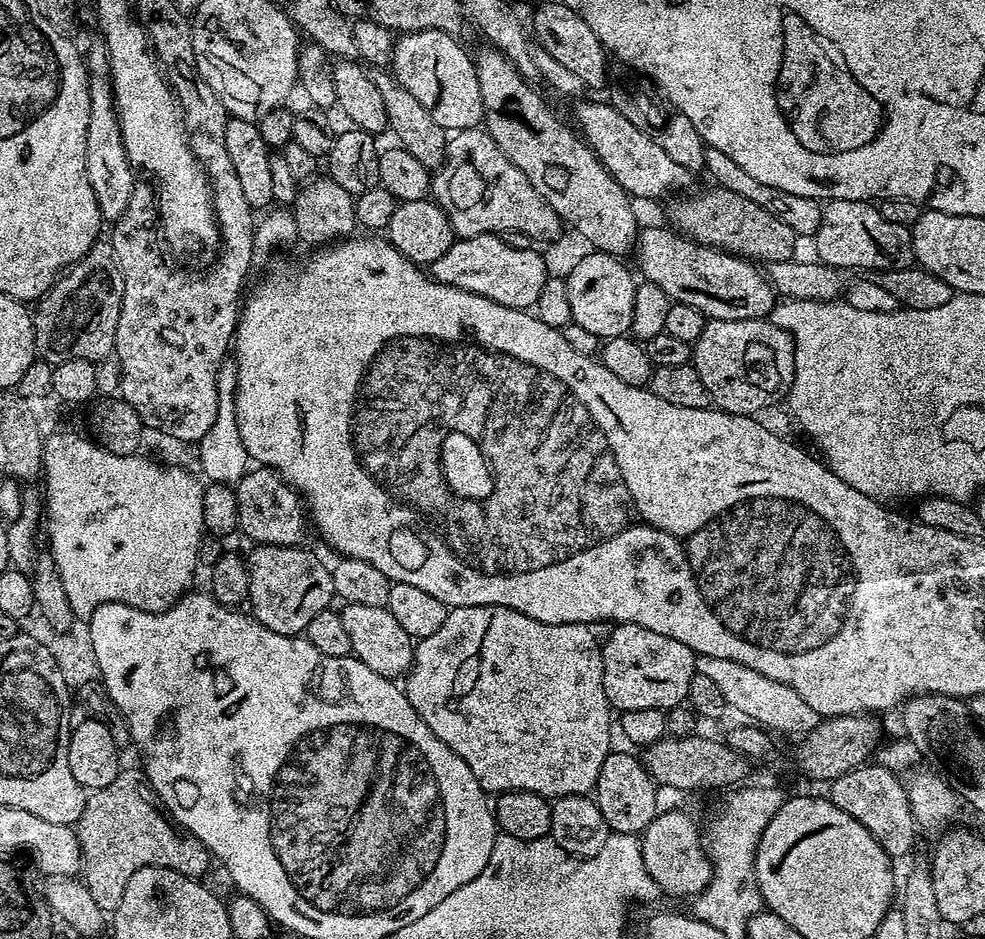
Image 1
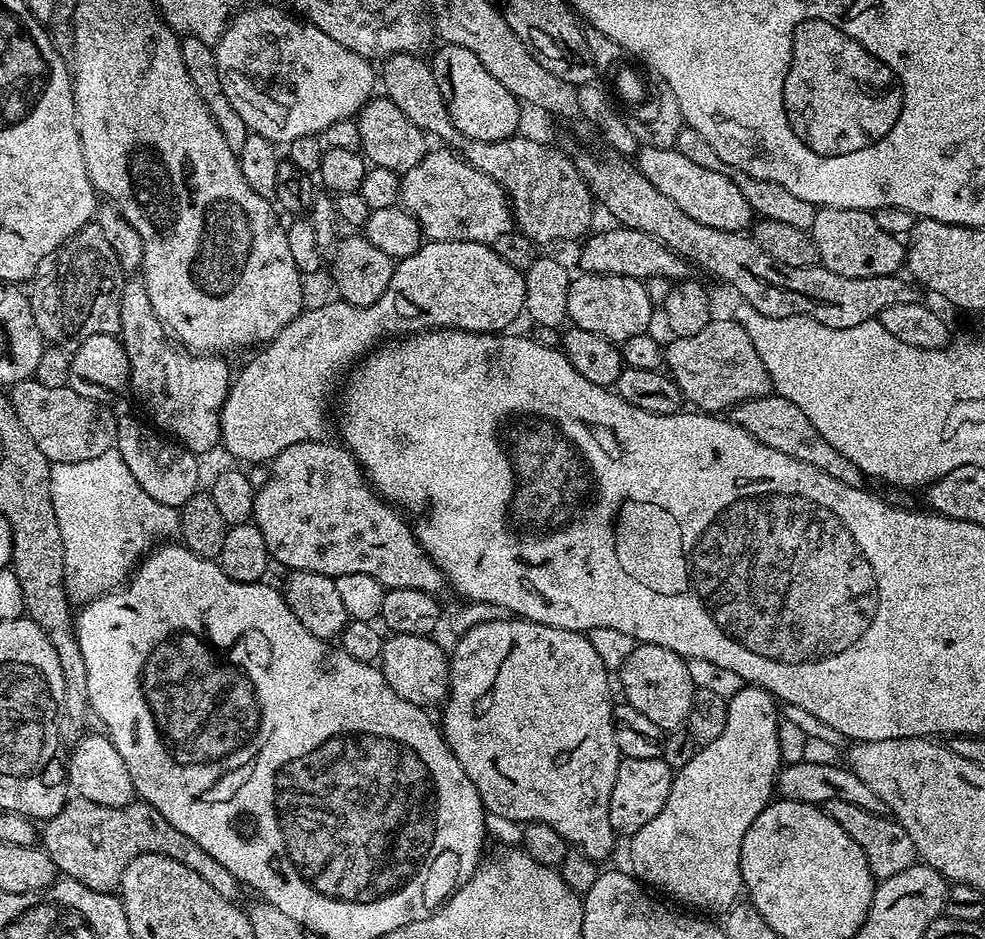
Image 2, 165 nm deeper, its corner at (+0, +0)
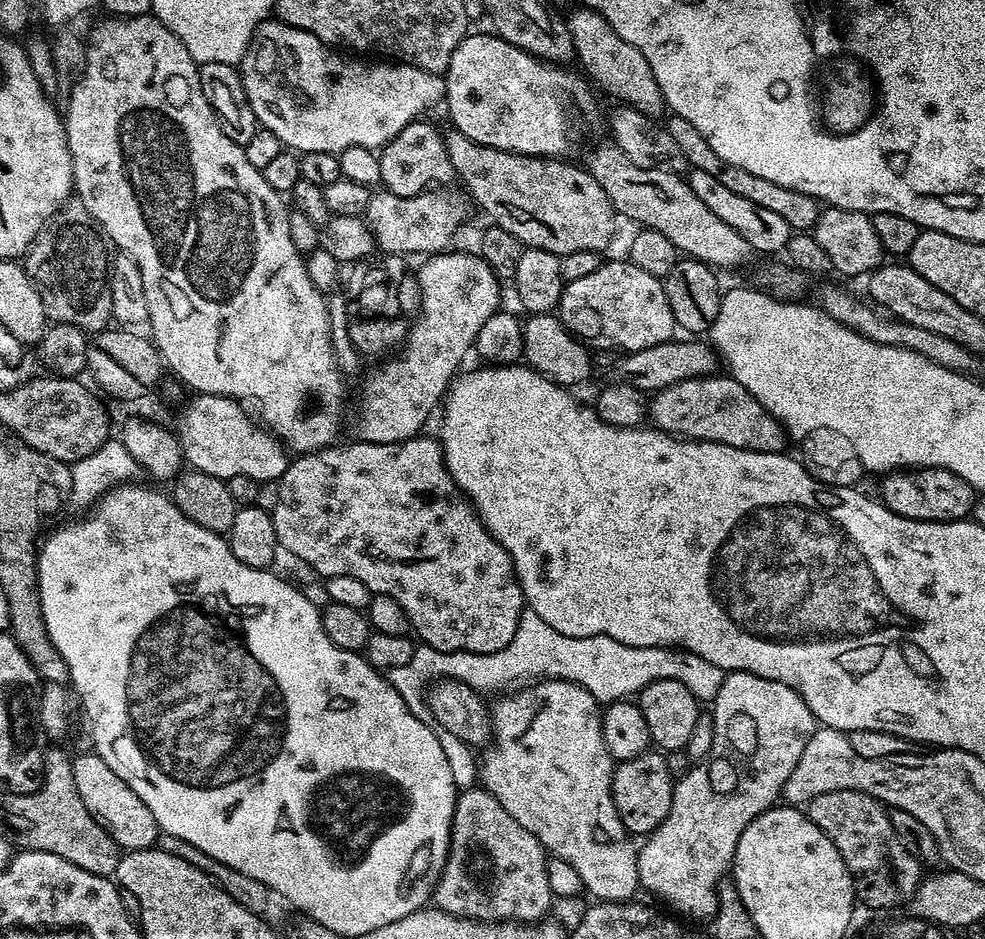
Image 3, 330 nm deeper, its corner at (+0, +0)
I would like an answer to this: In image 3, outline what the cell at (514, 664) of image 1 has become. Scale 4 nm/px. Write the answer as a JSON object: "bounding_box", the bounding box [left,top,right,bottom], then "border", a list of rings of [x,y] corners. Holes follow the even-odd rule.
{"bounding_box":[479,680,640,902],"border":[[[569,680],[533,682],[521,687],[519,690],[513,691],[511,694],[501,695],[497,700],[500,701],[497,702],[496,708],[494,704],[490,712],[492,717],[492,738],[482,752],[484,757],[480,760],[479,783],[490,794],[494,794],[494,798],[498,798],[498,802],[502,802],[506,814],[510,814],[510,818],[514,818],[514,822],[518,822],[523,828],[530,830],[530,834],[534,834],[534,838],[538,838],[538,842],[544,847],[545,853],[562,858],[562,862],[570,862],[570,866],[574,866],[578,878],[582,878],[589,897],[591,897],[590,895],[596,896],[592,898],[600,902],[631,901],[635,897],[632,895],[638,892],[640,888],[638,858],[636,857],[638,844],[634,839],[633,833],[629,832],[628,827],[622,822],[622,818],[618,818],[618,810],[614,806],[614,798],[612,797],[612,770],[614,761],[612,755],[606,750],[606,742],[602,738],[601,705],[585,688]]]}

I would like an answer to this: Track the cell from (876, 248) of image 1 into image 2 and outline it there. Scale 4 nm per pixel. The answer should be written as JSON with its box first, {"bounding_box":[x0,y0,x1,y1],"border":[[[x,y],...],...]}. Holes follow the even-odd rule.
{"bounding_box":[810,207,906,278],"border":[[[817,207],[810,235],[819,263],[846,278],[894,276],[906,264],[905,241],[899,236],[886,234],[886,230],[878,226],[875,215],[863,208]]]}

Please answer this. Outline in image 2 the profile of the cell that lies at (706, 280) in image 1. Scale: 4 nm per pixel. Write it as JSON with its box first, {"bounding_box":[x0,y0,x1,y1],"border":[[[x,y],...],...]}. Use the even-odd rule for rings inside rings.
{"bounding_box":[579,226,689,282],"border":[[[623,226],[611,227],[605,232],[593,231],[579,245],[579,247],[581,246],[579,269],[581,273],[593,276],[625,276],[643,281],[650,279],[651,276],[661,276],[673,282],[683,280],[689,275],[688,261],[662,242],[658,242],[658,238],[654,238],[650,234],[642,234],[642,230]]]}

